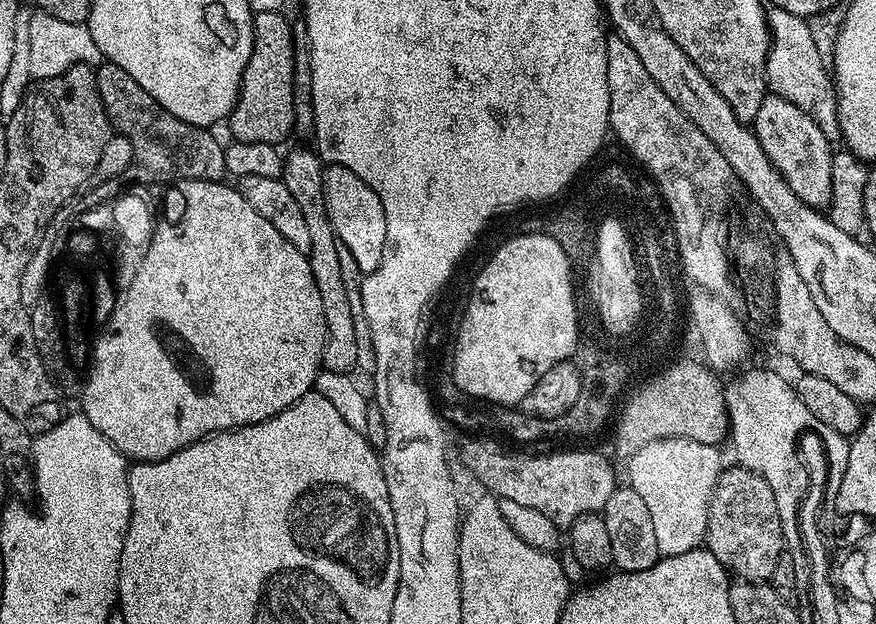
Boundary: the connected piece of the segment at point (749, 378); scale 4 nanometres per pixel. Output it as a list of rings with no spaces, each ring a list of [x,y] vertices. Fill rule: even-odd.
[[[754,366],[748,369],[740,380],[730,384],[726,402],[730,441],[734,444],[737,463],[759,474],[774,490],[775,502],[779,506],[779,518],[783,523],[787,553],[794,555],[794,566],[798,571],[809,573],[810,562],[804,550],[799,524],[799,510],[808,490],[808,476],[800,457],[798,443],[803,432],[817,430],[826,445],[829,468],[834,468],[834,474],[846,474],[851,441],[818,422],[798,396],[795,385],[792,385],[783,373],[771,368]]]

